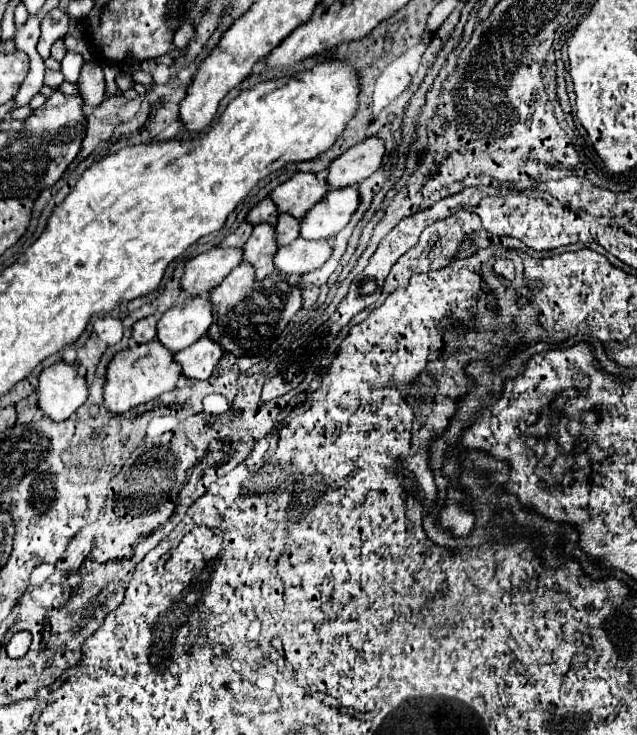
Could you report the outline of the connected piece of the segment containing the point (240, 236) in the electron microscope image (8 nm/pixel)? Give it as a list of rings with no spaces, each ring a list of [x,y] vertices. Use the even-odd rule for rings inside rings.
[[[243,221],[229,237],[225,237],[225,239],[219,243],[219,247],[239,247],[239,249],[241,249],[241,247],[247,243],[251,231],[253,231],[253,225],[249,227],[249,223]]]

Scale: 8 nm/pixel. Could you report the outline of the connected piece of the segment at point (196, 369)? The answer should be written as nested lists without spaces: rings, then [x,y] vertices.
[[[201,337],[191,347],[177,351],[173,355],[173,361],[181,365],[181,373],[187,379],[205,381],[215,371],[215,365],[223,357],[223,353],[225,351],[221,347],[217,347],[215,341]]]

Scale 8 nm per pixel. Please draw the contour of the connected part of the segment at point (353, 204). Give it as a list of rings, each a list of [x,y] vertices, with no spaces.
[[[357,187],[329,189],[325,197],[313,205],[301,219],[299,235],[303,239],[331,239],[335,237],[351,219],[359,205]]]

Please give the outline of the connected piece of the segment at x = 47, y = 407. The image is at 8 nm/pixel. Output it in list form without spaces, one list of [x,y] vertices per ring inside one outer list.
[[[57,361],[39,375],[37,407],[53,421],[69,419],[87,399],[85,377],[77,373],[75,363]]]

